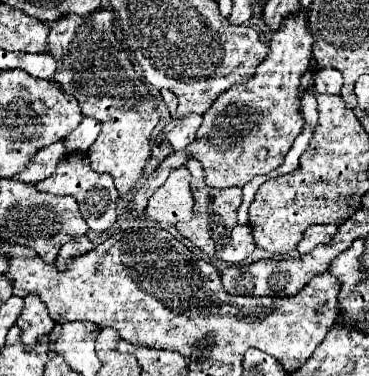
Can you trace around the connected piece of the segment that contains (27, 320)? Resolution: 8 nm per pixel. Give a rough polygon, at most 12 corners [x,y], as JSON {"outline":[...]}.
{"outline":[[36,293],[24,301],[16,325],[22,343],[32,347],[56,323]]}

